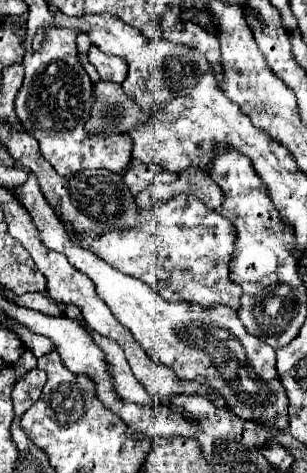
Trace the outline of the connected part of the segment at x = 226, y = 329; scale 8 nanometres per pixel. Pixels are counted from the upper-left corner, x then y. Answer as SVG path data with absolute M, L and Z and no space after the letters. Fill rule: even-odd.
M36 176L28 178L28 182L20 186L20 202L30 212L40 240L48 248L64 254L76 270L94 282L98 296L106 302L116 320L134 334L134 338L152 358L172 368L178 378L214 386L222 396L226 396L228 406L236 416L276 424L282 430L288 428L288 398L276 374L276 352L272 346L248 334L236 310L224 304L204 308L190 302L168 302L160 298L160 294L156 294L146 282L118 272L92 250L80 248L80 244L70 238L64 224L46 202ZM262 386L268 390L262 390Z

